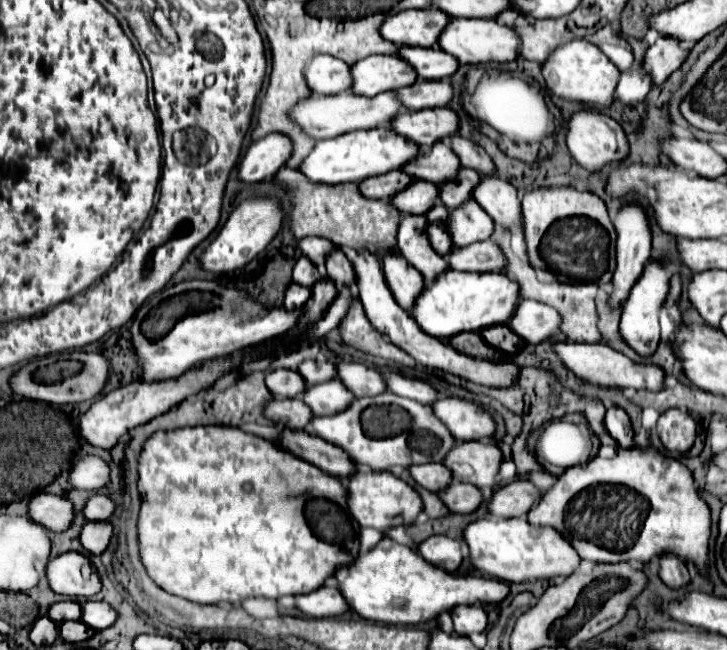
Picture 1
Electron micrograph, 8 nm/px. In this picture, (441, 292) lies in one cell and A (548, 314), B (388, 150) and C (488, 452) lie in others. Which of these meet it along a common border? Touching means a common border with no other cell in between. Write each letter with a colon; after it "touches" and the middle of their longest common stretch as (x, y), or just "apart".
A: touches (513, 310)
B: apart
C: apart

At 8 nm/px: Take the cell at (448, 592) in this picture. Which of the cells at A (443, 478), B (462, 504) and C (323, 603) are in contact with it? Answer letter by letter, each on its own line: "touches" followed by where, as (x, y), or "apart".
A: apart
B: apart
C: touches (340, 593)

